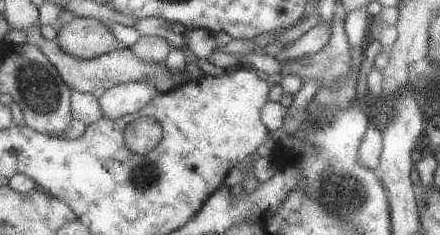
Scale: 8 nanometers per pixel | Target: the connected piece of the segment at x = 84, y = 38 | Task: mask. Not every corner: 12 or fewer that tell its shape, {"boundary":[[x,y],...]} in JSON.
{"boundary":[[77,17],[57,30],[62,51],[93,58],[121,46],[111,29]]}

